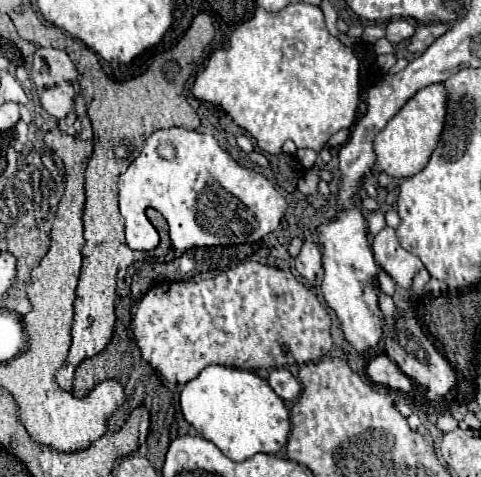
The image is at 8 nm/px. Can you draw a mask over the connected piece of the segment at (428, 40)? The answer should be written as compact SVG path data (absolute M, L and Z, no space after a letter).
M446 23L418 25L418 27L416 27L416 33L408 39L408 51L414 53L414 55L422 55L446 29L448 29Z

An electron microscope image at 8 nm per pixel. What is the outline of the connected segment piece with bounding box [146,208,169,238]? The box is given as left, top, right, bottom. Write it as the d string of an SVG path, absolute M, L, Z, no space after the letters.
M148 208L146 210L146 216L150 220L150 222L154 225L154 227L158 230L160 236L164 238L164 234L168 235L169 227L167 221L165 220L161 213L159 213L153 208Z

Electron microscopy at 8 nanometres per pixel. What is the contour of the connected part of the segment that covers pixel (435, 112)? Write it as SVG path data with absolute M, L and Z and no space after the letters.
M428 85L420 89L412 99L406 101L406 105L388 121L386 129L382 129L374 137L374 153L376 153L376 167L390 177L402 179L412 177L418 171L424 169L428 163L442 127L444 127L444 115L446 115L446 91L444 85Z

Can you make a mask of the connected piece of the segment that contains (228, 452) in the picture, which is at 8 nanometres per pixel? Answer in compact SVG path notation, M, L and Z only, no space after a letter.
M222 365L206 367L196 379L188 381L180 393L180 409L184 419L210 439L228 459L246 461L256 453L278 453L288 439L290 419L284 401L272 387L244 369Z

